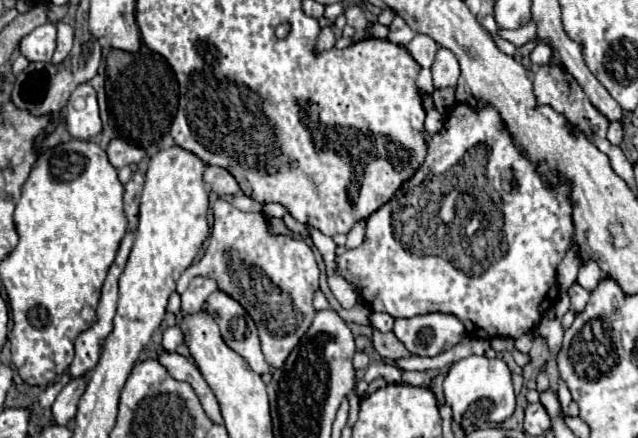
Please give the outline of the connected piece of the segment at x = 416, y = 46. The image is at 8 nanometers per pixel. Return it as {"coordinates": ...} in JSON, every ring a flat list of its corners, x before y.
{"coordinates":[[415,35,413,41,405,47,409,55,419,63,420,67,431,67,439,45,429,35]]}

